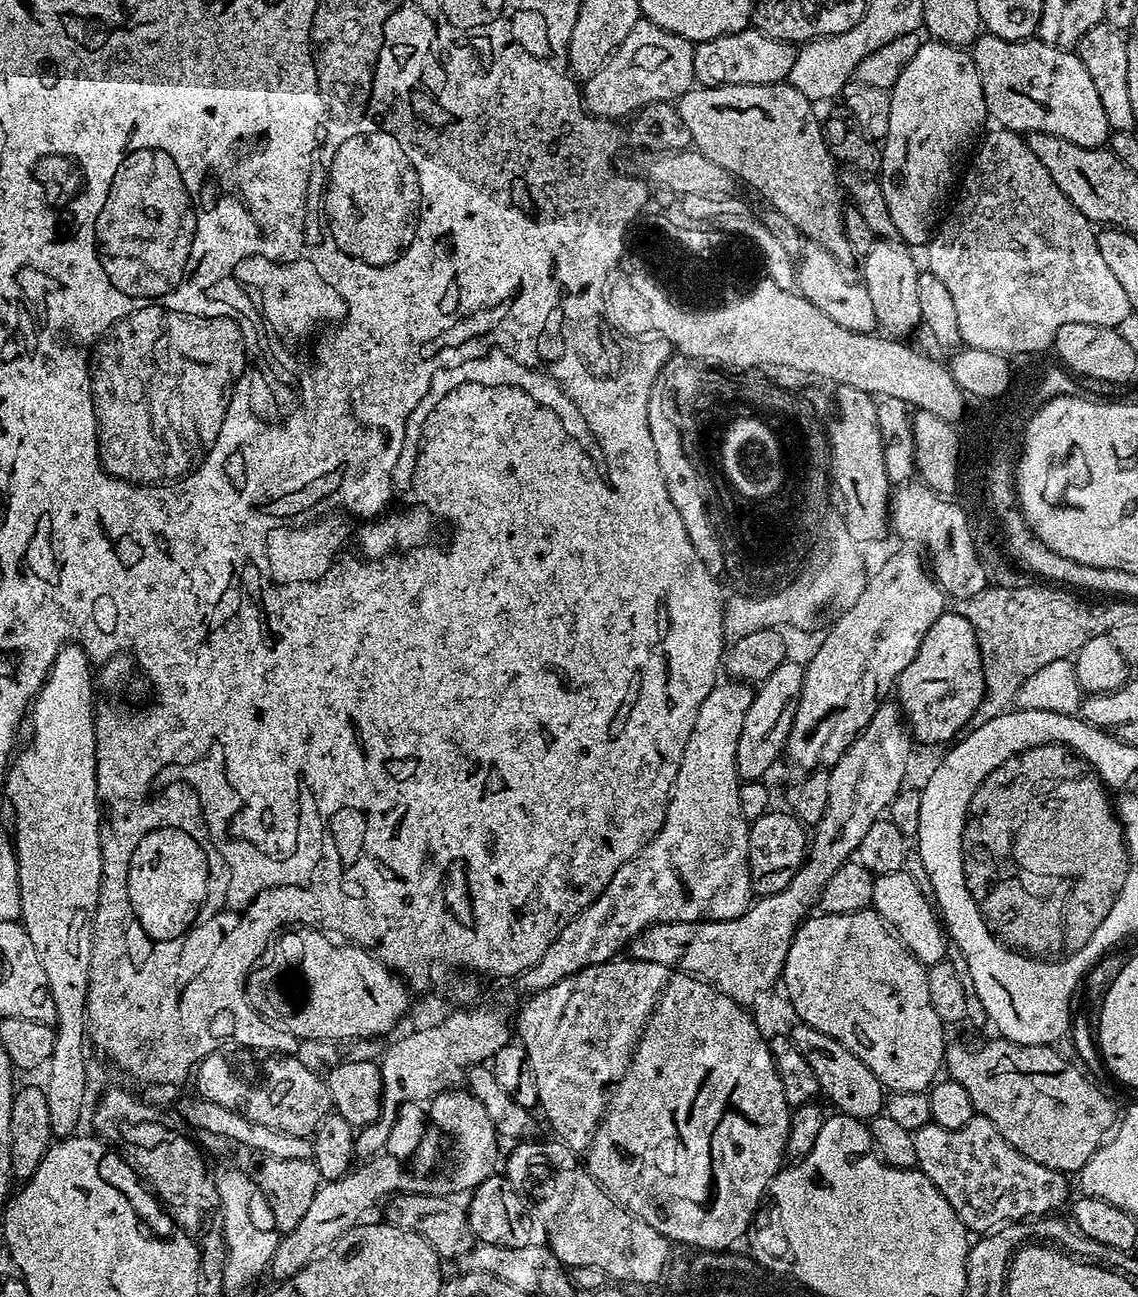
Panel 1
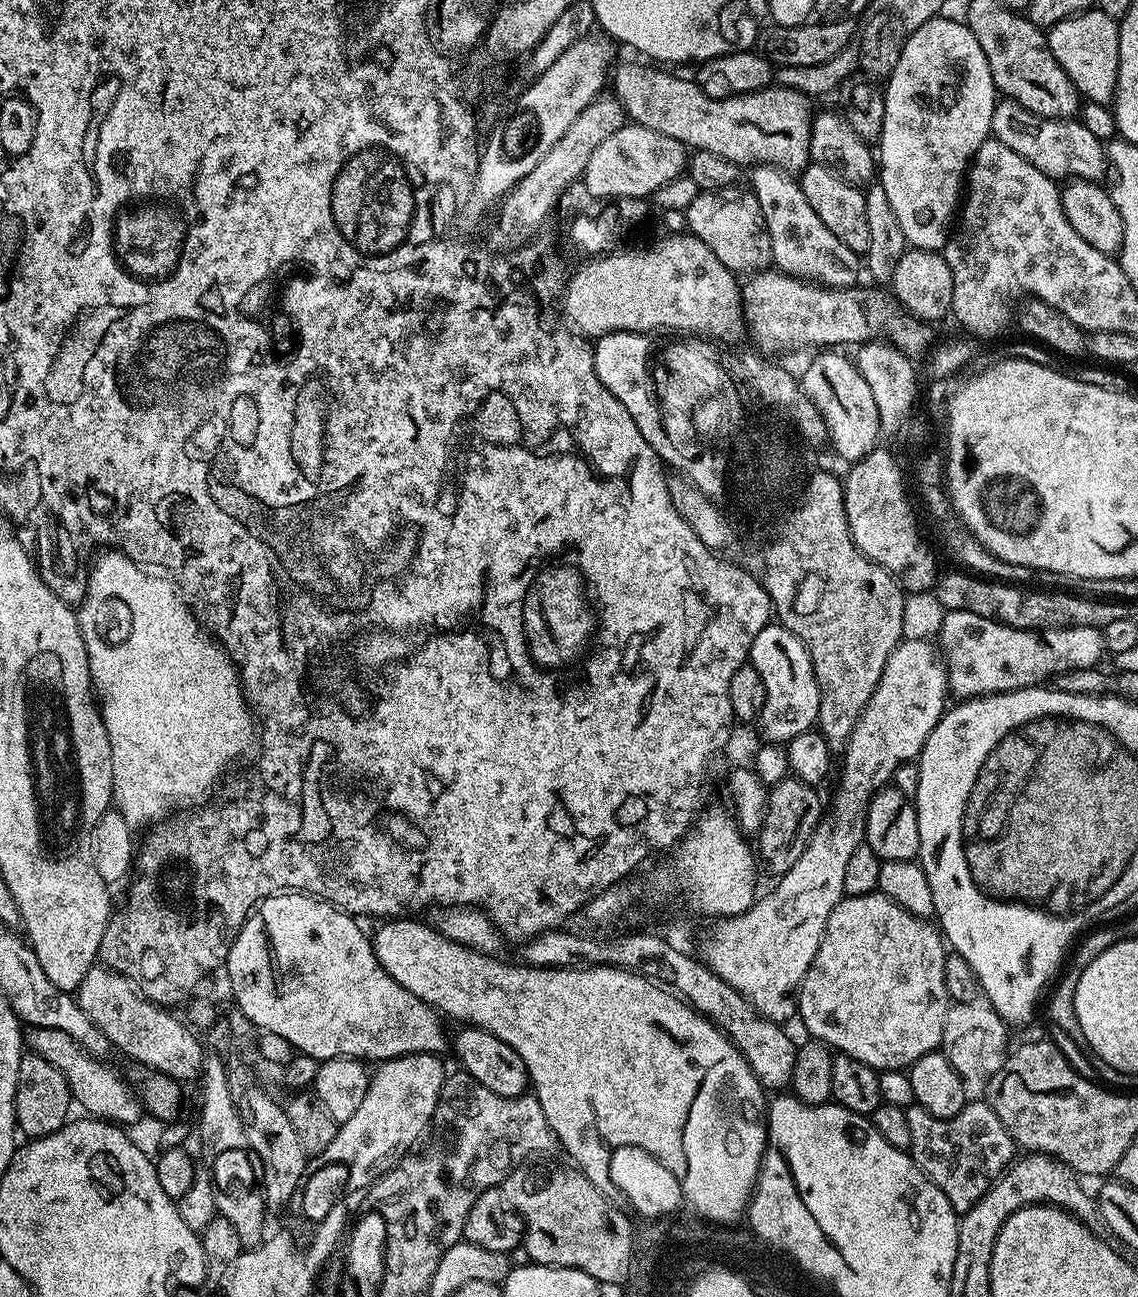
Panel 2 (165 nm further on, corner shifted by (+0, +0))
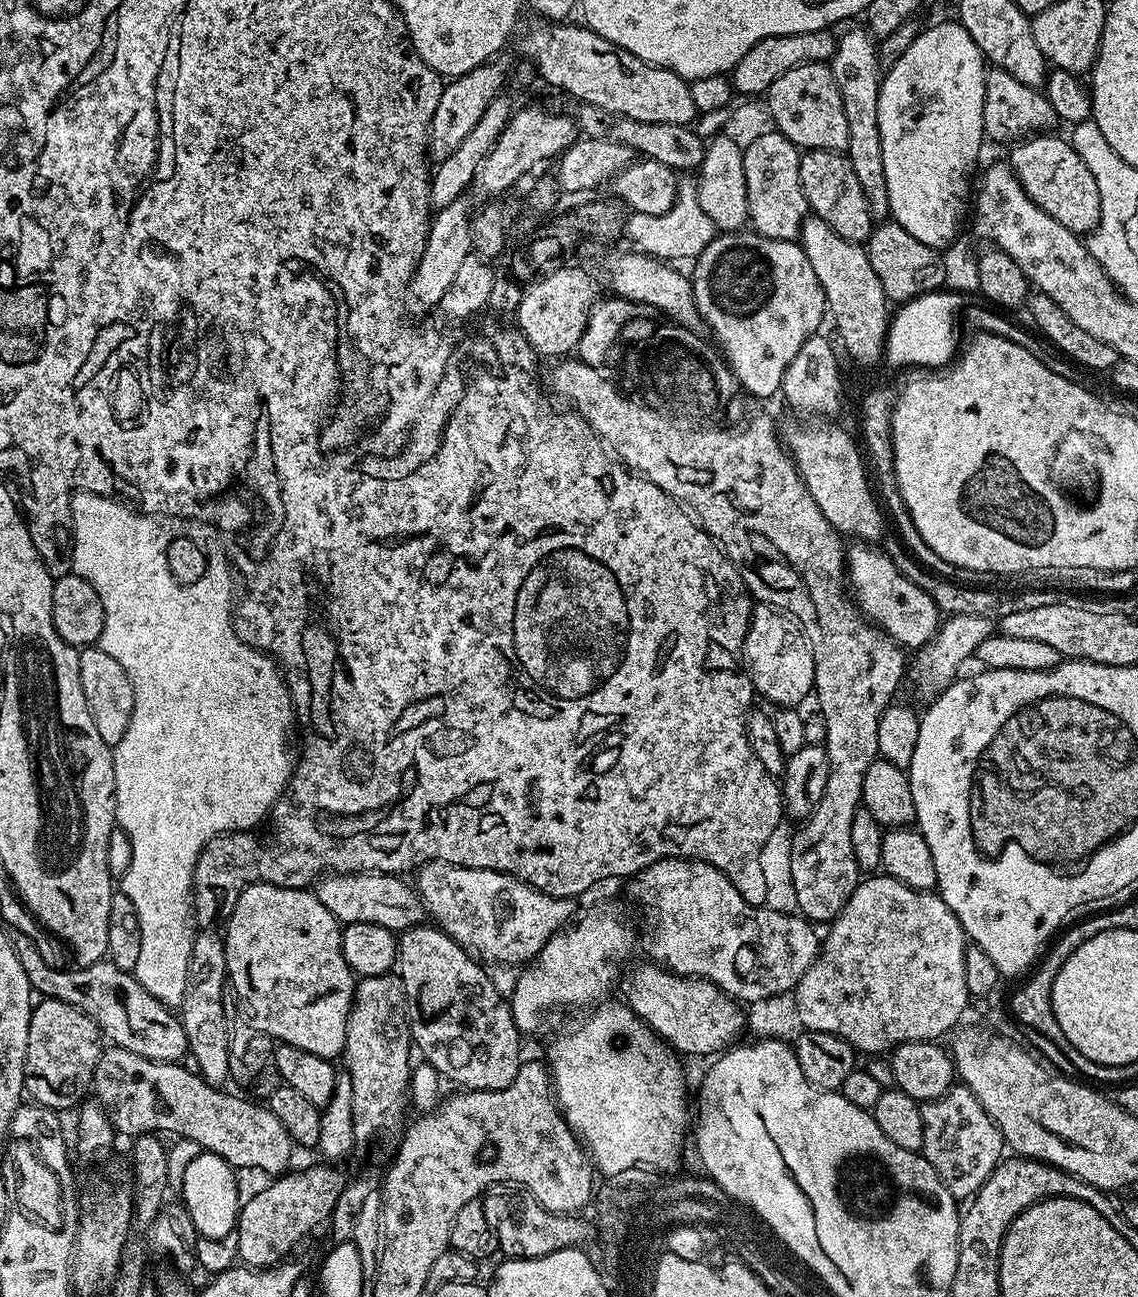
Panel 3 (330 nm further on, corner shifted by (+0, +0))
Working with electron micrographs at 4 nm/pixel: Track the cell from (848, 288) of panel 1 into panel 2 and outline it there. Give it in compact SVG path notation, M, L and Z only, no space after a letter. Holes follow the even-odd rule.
M772 164L755 165L751 172L750 191L758 198L764 228L770 238L772 264L788 276L810 280L825 288L853 287L859 281L856 279L860 272L862 276L861 257L854 250L849 250L843 242L838 242L830 230L826 230L822 218L818 218L810 202L806 202L806 194L802 194L799 179Z

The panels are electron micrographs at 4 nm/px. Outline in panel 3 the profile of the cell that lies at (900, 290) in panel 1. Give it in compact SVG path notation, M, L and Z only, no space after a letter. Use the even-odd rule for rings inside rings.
M862 29L850 30L841 35L836 42L836 52L832 55L830 67L834 74L834 82L838 82L838 94L842 94L842 110L846 110L846 127L850 130L848 151L846 153L850 166L854 166L854 174L862 186L862 194L866 194L868 209L873 221L884 222L890 216L890 194L886 194L886 166L882 166L882 134L878 130L878 94L882 69L876 53L877 41L871 32Z

